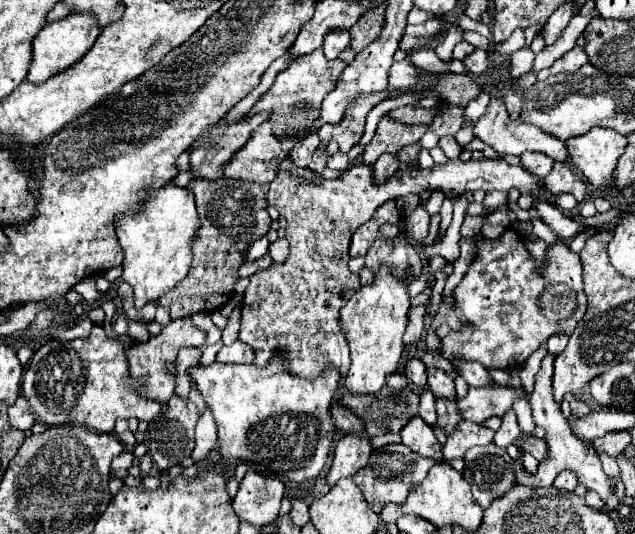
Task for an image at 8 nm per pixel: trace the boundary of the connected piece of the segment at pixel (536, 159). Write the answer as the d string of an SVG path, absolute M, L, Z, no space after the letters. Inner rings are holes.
M526 152L526 154L522 154L520 158L522 158L524 168L530 170L532 174L536 174L536 176L546 176L546 174L550 174L552 164L554 164L552 158L548 158L546 154L538 154L538 152Z

